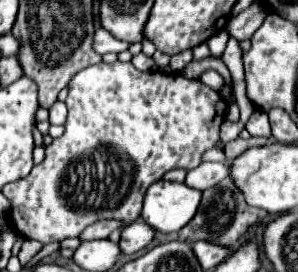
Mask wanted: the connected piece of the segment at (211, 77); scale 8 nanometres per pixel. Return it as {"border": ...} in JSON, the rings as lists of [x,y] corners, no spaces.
{"border":[[[206,70],[206,72],[200,76],[200,80],[202,80],[204,84],[210,84],[214,90],[222,90],[222,88],[224,88],[224,78],[222,78],[216,70]]]}

